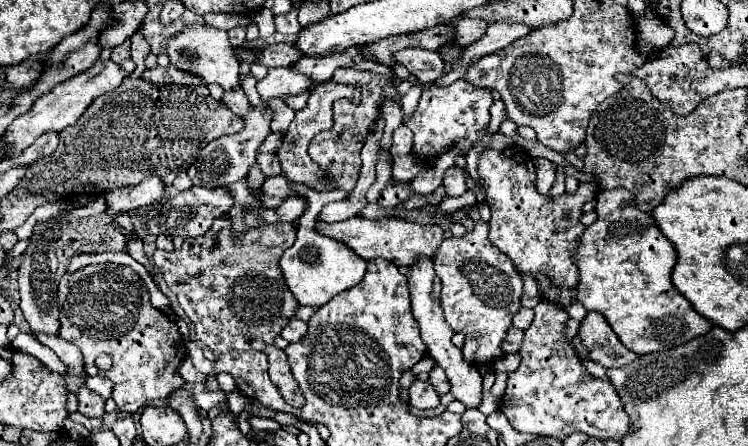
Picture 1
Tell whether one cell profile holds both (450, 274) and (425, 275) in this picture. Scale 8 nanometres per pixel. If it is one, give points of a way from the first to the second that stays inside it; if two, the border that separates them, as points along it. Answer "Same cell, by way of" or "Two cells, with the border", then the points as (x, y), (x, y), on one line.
Two cells, with the border (432, 259), (435, 272), (442, 284), (440, 303), (444, 317), (447, 324), (456, 333)

